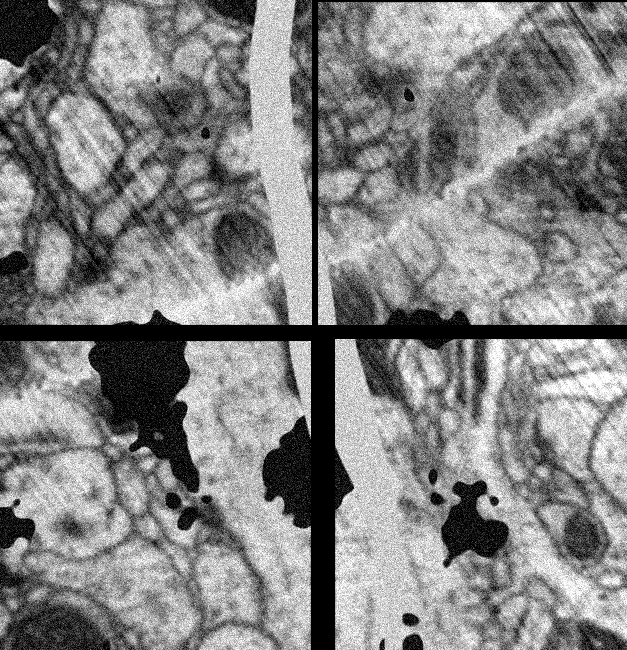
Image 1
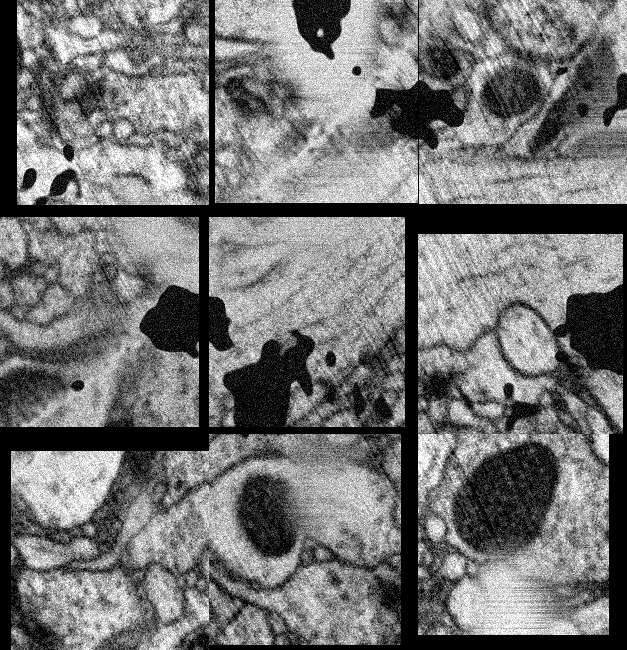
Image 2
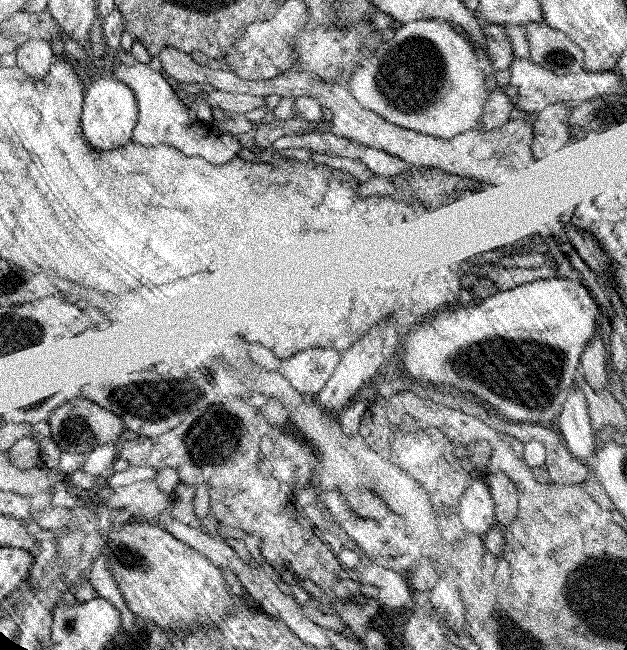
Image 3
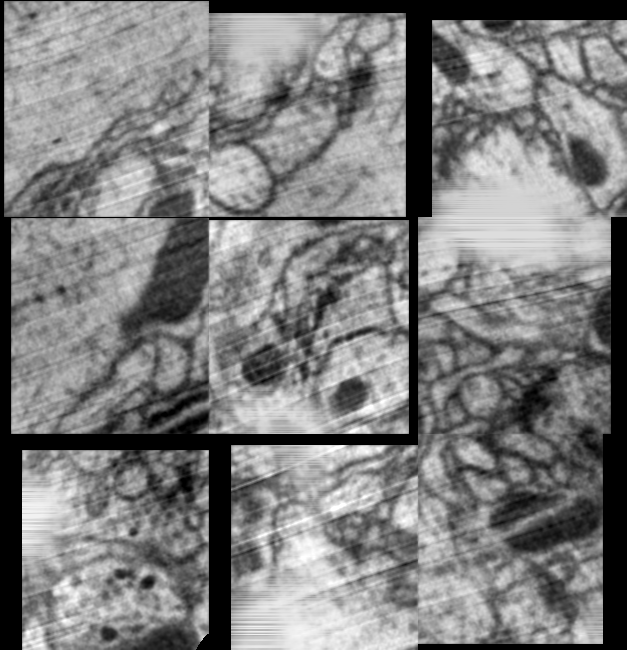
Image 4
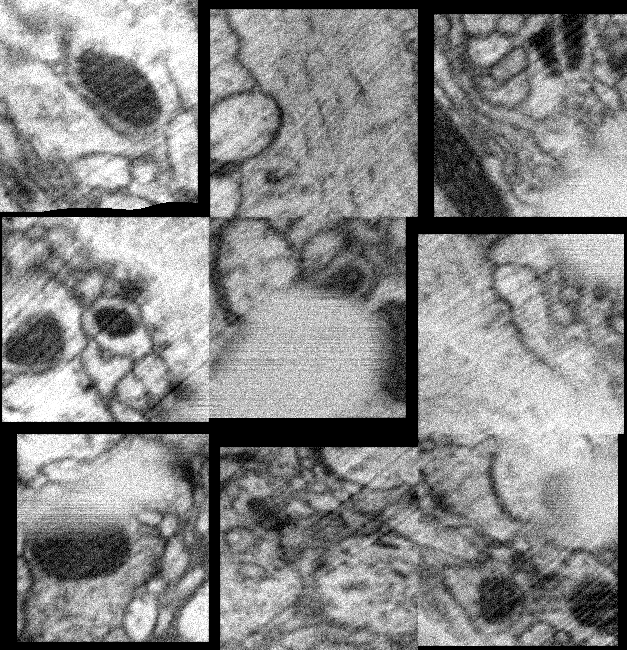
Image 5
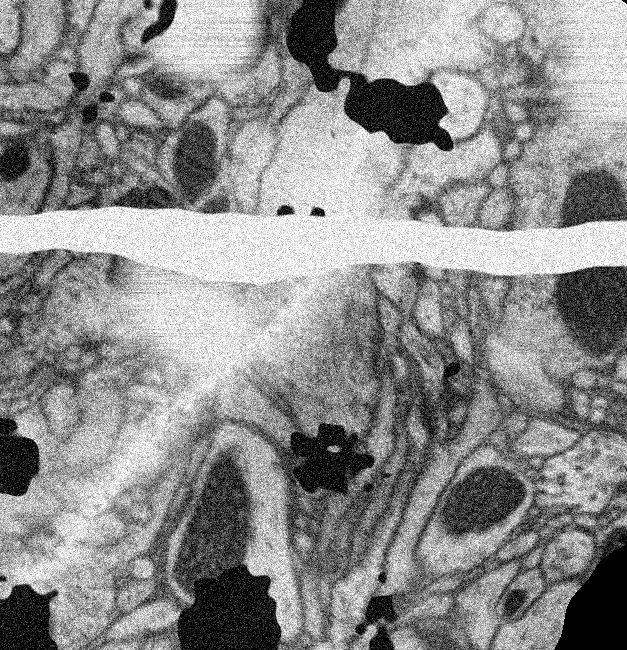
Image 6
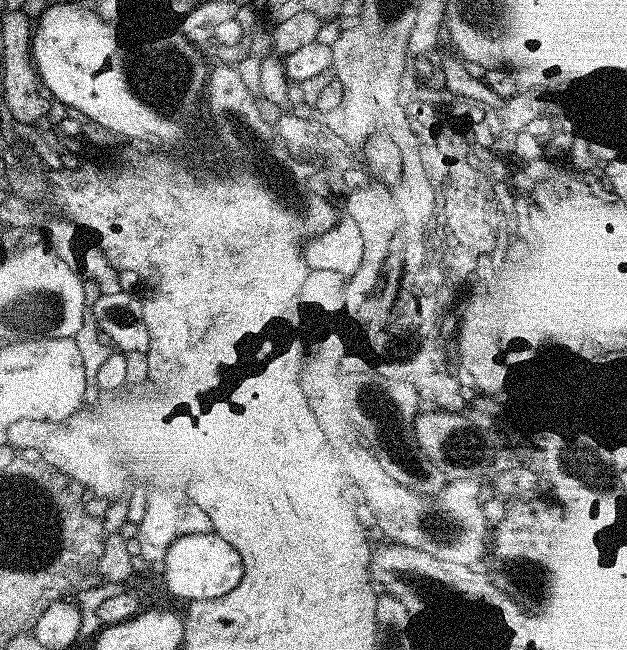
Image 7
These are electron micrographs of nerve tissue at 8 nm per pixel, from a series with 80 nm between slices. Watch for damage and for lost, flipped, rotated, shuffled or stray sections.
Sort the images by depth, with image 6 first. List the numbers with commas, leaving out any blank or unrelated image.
6, 3, 2, 7, 5, 4, 1

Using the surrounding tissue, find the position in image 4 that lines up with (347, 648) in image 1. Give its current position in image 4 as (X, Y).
(105, 19)

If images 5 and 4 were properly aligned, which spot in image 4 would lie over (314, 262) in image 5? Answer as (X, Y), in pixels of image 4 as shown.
(428, 325)

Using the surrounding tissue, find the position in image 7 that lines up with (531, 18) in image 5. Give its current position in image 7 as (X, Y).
(345, 33)

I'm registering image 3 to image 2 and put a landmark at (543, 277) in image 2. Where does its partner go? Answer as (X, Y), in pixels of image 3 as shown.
(54, 154)

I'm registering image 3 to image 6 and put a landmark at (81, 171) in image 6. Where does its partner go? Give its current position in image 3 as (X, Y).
(158, 503)

